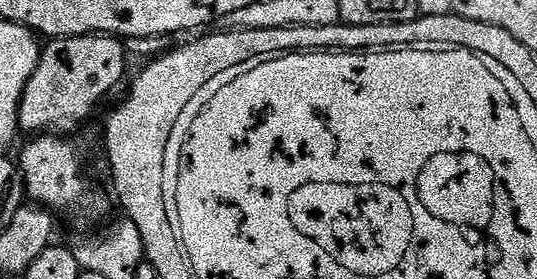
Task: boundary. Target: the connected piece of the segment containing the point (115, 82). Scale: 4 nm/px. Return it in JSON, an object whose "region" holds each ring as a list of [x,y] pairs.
{"region":[[[103,34],[86,36],[62,36],[52,38],[43,45],[40,61],[26,82],[26,90],[20,99],[19,131],[32,132],[28,134],[72,134],[76,127],[92,112],[92,107],[103,98],[107,92],[112,92],[120,84],[124,71],[128,68],[128,60],[124,57],[123,39]]]}

